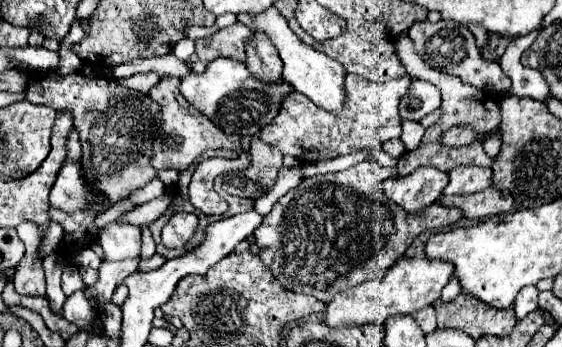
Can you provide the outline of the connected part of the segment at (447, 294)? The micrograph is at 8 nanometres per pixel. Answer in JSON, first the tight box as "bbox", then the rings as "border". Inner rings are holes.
{"bbox":[440,277,462,303],"border":[[[452,277],[452,279],[450,279],[450,283],[442,289],[442,297],[440,297],[440,299],[444,299],[444,301],[448,301],[448,303],[450,303],[452,299],[456,299],[456,295],[460,295],[460,291],[462,291],[462,289],[460,289],[458,279],[456,279],[456,277]]]}

